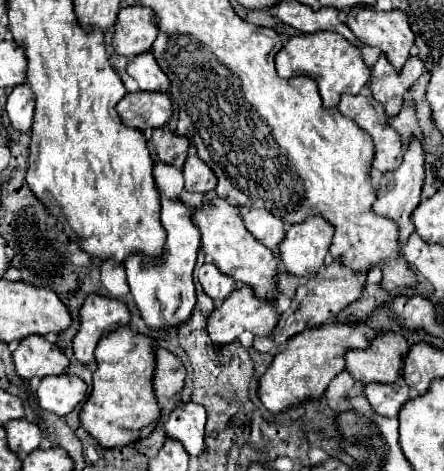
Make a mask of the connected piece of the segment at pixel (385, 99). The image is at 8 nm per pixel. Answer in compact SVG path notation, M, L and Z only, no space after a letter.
M380 54L378 62L370 72L370 88L372 96L386 108L388 116L396 116L402 108L404 92L418 80L424 72L424 62L418 56L410 56L400 72L396 72L390 62Z

